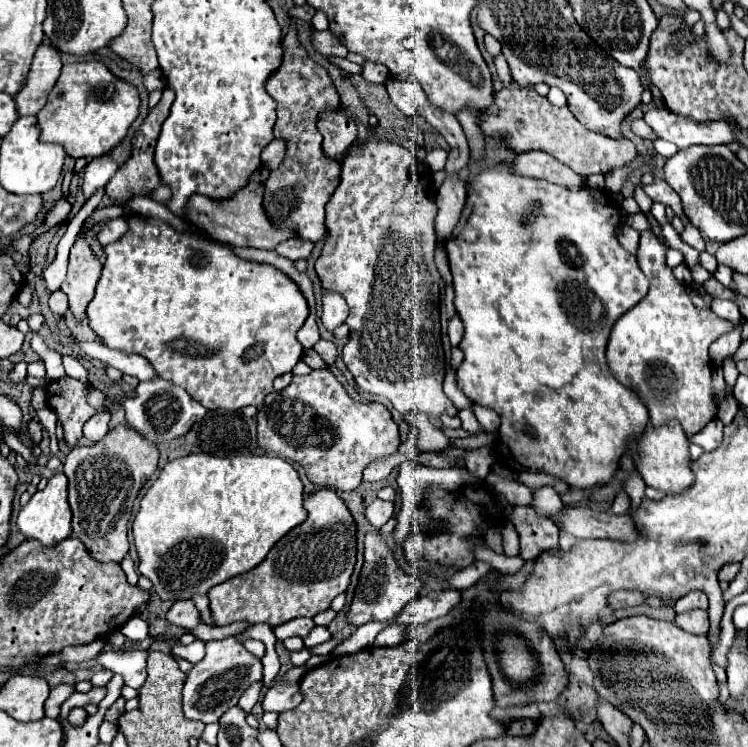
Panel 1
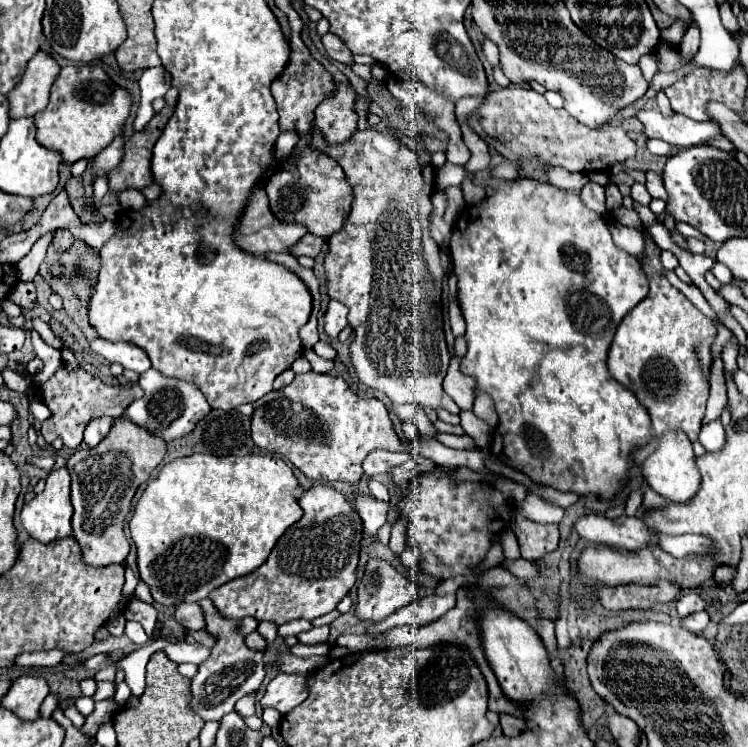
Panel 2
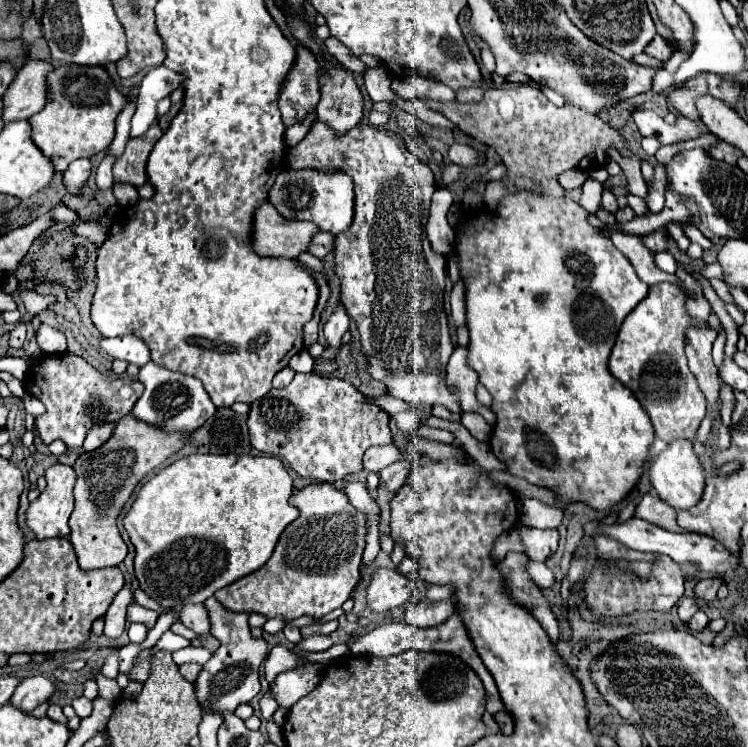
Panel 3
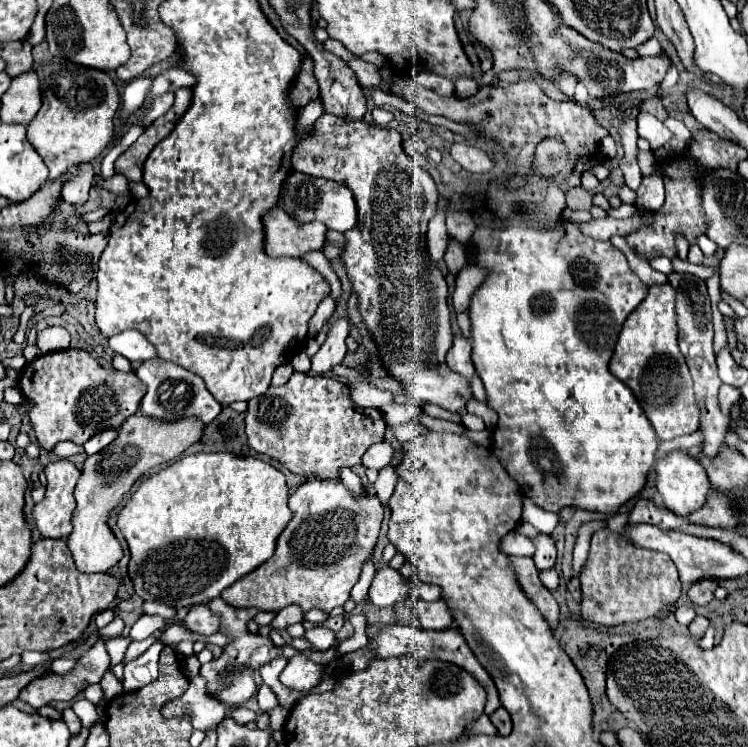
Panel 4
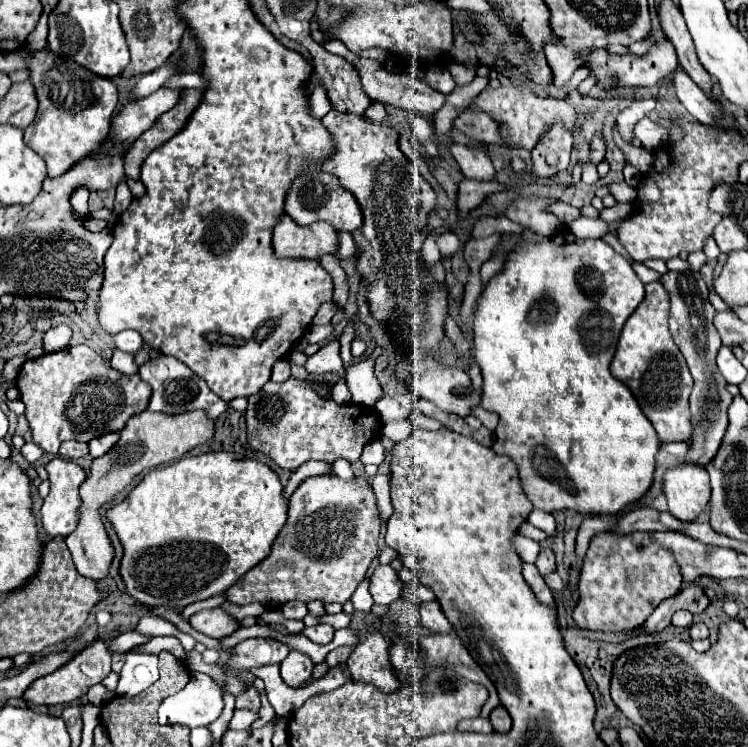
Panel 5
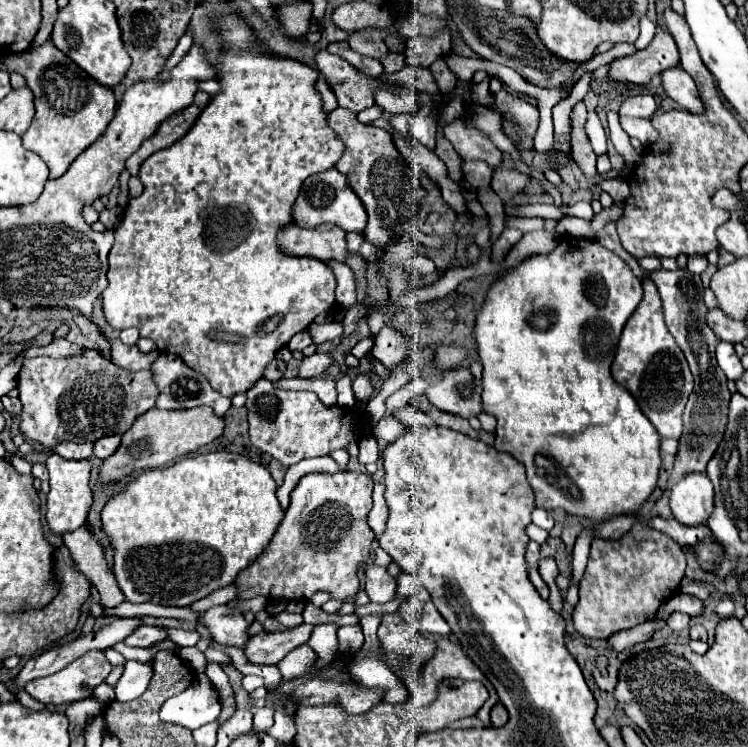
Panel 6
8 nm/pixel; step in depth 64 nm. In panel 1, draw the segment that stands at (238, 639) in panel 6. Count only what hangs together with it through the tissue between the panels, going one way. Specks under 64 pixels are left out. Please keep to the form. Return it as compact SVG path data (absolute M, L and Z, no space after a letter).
M192 600L174 602L172 608L168 610L166 618L168 618L168 622L172 622L176 626L182 626L182 628L188 628L188 630L192 630L200 624L200 614L198 614Z

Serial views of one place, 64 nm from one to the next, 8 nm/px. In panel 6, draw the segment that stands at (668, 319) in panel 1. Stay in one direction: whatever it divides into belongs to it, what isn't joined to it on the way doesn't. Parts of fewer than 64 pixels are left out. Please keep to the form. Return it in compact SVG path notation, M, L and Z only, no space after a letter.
M644 280L642 288L644 298L622 330L618 350L612 362L612 378L630 390L640 410L654 424L662 440L678 440L682 436L684 406L694 386L692 374L682 350L676 346L672 334L666 328L662 300L656 284L652 284L652 280Z

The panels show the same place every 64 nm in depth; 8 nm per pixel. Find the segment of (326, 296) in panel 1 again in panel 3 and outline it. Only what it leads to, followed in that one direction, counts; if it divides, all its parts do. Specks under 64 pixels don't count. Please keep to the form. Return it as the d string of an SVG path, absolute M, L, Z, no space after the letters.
M338 304L336 308L334 308L334 312L332 312L332 316L326 320L326 324L324 324L324 336L326 336L326 342L328 342L328 348L326 348L326 352L322 354L322 358L334 358L336 354L338 354L338 348L340 348L340 340L342 340L342 336L344 336L344 332L348 330L348 324L350 324L350 320L348 320L348 314L346 314L346 310L344 310L344 306L342 304Z

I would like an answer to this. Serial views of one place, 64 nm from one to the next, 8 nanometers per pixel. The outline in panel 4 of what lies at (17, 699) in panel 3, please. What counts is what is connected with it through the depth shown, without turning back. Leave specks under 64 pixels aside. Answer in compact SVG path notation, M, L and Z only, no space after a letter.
M98 642L80 658L80 662L74 666L72 672L64 676L58 676L52 672L38 676L20 692L18 698L30 704L32 708L42 708L54 700L72 700L88 684L100 682L108 666L110 666L108 652L104 644Z

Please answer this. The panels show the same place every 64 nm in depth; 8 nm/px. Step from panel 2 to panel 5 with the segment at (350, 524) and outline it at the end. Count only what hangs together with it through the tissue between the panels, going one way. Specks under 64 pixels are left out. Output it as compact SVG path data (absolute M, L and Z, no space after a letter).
M336 474L308 478L294 490L288 504L288 522L276 536L270 556L248 570L230 590L226 590L226 598L232 604L244 606L260 602L266 608L278 608L290 600L300 600L304 604L312 600L322 600L324 604L344 604L346 600L350 600L352 592L366 576L370 562L378 554L376 542L380 534L380 516L376 496L364 478L356 478L352 482L342 480Z

